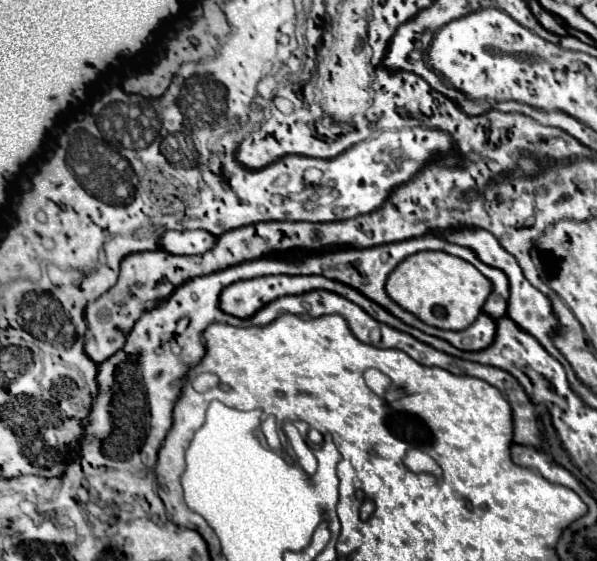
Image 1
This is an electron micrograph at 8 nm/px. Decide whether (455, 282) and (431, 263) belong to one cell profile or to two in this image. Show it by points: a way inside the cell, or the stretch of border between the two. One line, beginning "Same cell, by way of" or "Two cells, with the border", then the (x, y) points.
Same cell, by way of (440, 274)

